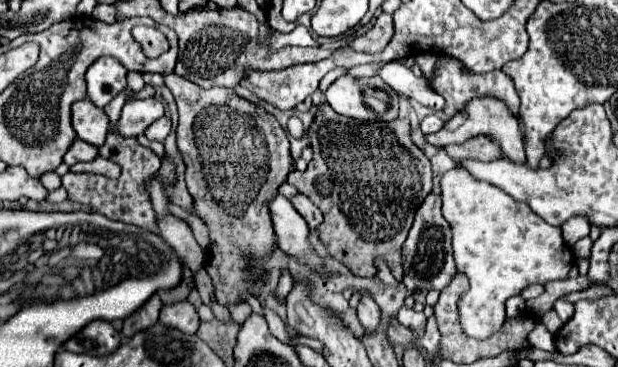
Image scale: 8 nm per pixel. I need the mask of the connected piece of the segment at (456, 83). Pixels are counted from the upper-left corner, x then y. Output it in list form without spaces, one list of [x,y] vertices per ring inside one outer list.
[[[437,66],[437,76],[433,80],[433,90],[445,98],[445,114],[451,118],[459,112],[465,102],[475,96],[493,96],[503,100],[513,114],[519,110],[519,96],[515,92],[513,80],[501,69],[485,74],[465,74],[461,66]]]

